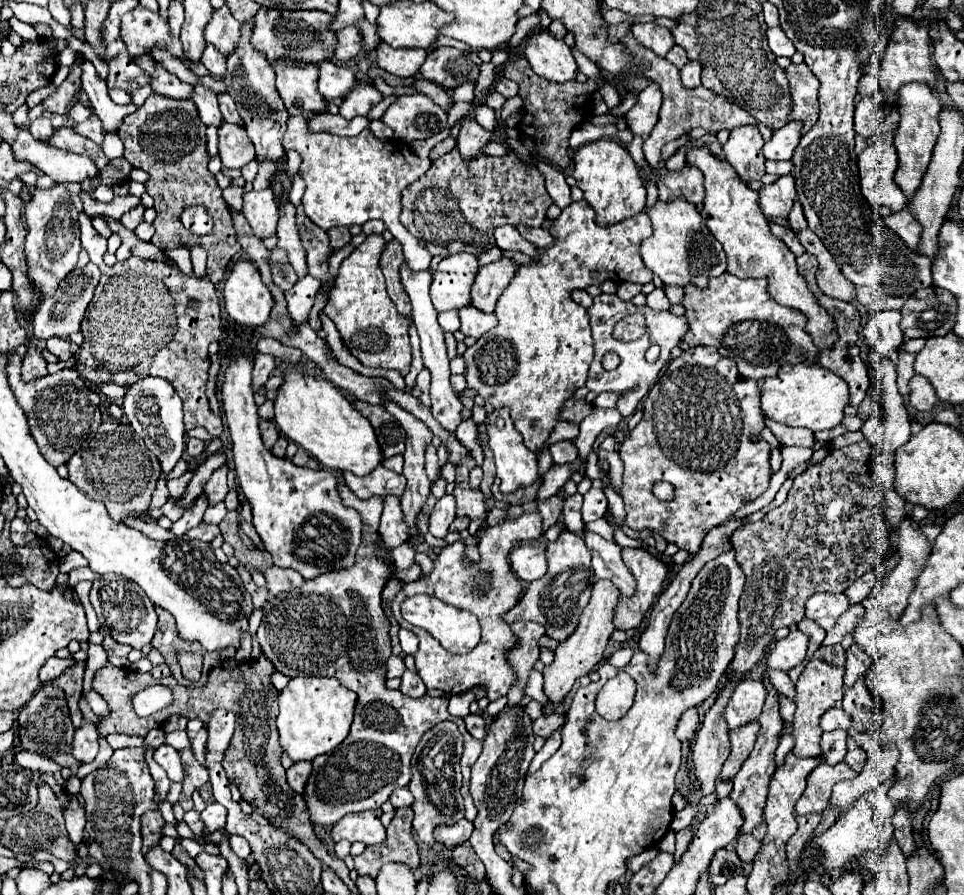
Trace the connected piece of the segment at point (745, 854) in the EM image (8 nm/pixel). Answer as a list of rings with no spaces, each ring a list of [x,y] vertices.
[[[741,834],[741,838],[737,838],[737,854],[743,862],[753,862],[759,848],[761,848],[761,842],[755,840],[751,834]]]

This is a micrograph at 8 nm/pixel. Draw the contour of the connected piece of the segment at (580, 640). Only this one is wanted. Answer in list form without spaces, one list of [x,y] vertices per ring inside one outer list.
[[[597,580],[593,586],[593,594],[589,604],[585,606],[583,614],[581,614],[581,622],[577,626],[577,630],[569,636],[569,640],[561,642],[555,650],[555,662],[551,666],[547,666],[543,670],[545,676],[545,694],[549,696],[551,702],[563,702],[565,694],[571,690],[571,686],[575,684],[575,680],[583,674],[589,674],[601,660],[603,660],[603,652],[605,646],[609,642],[611,632],[615,630],[613,626],[613,608],[617,604],[619,598],[619,590],[613,586],[613,582],[609,580]]]

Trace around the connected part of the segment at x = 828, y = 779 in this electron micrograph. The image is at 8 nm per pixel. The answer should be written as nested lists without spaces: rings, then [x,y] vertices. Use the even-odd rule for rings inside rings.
[[[821,762],[807,778],[807,788],[805,788],[803,796],[797,800],[797,806],[795,806],[797,814],[801,814],[801,816],[821,814],[827,808],[831,788],[837,782],[851,780],[855,776],[857,776],[857,772],[853,772],[851,766],[845,764],[845,762],[835,764],[835,766]]]

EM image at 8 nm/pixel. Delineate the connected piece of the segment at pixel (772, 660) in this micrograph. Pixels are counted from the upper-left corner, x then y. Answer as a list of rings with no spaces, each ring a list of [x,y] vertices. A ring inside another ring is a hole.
[[[801,630],[789,632],[789,636],[785,640],[779,640],[775,644],[775,650],[769,652],[769,658],[767,658],[769,668],[777,668],[783,672],[791,670],[793,666],[797,666],[805,658],[807,646],[809,646],[807,634],[803,634]]]

